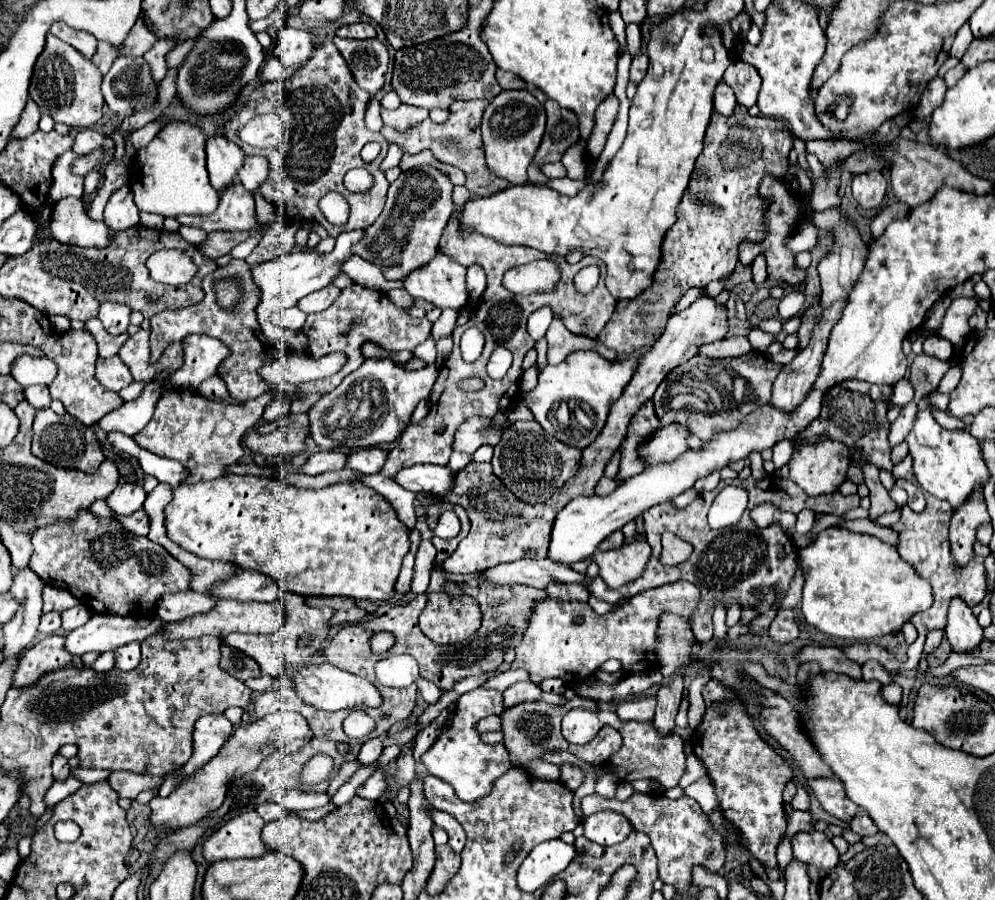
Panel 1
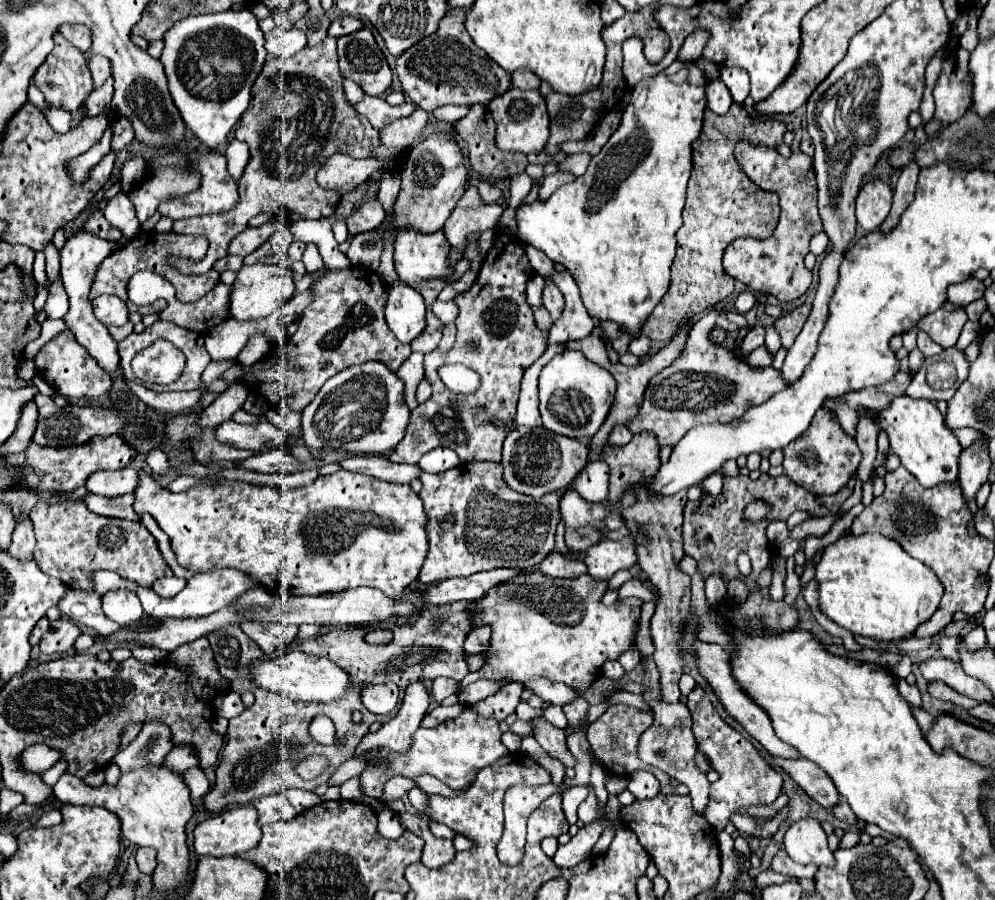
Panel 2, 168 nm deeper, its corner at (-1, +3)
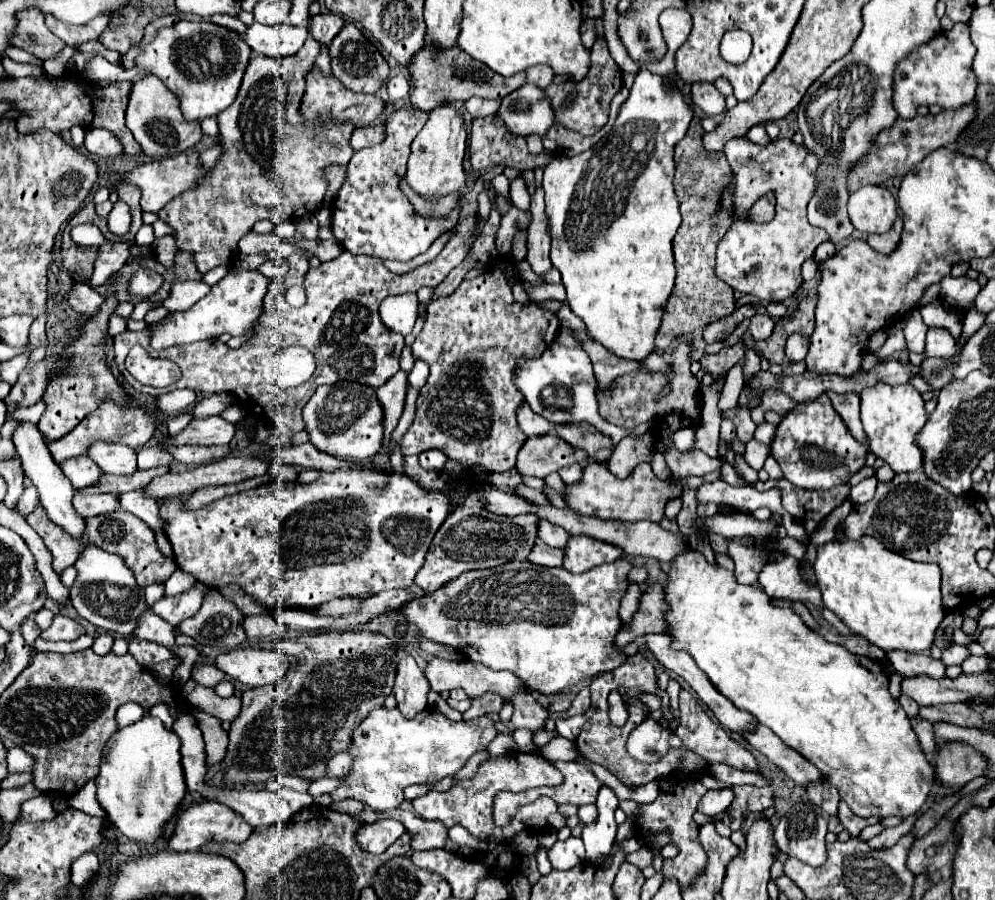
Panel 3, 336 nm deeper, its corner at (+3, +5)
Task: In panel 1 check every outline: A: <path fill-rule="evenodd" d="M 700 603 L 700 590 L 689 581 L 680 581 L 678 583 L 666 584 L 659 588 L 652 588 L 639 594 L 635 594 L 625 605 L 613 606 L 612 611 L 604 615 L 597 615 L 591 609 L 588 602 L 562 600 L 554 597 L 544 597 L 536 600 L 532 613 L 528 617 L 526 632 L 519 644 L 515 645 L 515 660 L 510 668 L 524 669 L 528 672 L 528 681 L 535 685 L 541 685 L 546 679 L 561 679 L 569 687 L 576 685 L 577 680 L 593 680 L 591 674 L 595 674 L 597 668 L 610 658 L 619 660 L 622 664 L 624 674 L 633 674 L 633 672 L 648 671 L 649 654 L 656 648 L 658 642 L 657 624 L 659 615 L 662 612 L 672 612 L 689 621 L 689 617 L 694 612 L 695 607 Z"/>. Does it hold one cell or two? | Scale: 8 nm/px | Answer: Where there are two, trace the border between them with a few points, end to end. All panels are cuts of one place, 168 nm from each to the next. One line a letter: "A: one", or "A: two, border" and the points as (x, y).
A: one

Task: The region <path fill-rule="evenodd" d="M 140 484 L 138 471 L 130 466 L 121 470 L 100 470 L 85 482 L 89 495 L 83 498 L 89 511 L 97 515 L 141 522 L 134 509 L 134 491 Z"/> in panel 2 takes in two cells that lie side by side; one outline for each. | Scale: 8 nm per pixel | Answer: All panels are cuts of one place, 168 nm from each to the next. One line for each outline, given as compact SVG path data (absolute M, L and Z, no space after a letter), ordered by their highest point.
M128 466L121 470L100 470L90 475L85 487L90 494L113 498L133 494L138 484L138 471Z
M89 494L83 498L83 501L88 506L88 510L93 511L97 515L141 522L140 514L133 507L134 500L134 494L113 498Z

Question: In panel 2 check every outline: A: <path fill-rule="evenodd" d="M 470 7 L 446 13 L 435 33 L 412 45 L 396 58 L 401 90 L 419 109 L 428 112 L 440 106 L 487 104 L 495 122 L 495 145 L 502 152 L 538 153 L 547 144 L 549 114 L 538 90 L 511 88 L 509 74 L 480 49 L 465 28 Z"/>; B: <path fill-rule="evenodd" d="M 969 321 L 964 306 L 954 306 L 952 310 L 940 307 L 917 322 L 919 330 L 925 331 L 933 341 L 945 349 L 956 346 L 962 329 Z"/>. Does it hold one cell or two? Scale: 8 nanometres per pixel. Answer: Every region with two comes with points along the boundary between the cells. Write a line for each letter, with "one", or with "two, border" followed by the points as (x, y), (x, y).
A: two, border (510, 88), (494, 96), (487, 104)
B: one

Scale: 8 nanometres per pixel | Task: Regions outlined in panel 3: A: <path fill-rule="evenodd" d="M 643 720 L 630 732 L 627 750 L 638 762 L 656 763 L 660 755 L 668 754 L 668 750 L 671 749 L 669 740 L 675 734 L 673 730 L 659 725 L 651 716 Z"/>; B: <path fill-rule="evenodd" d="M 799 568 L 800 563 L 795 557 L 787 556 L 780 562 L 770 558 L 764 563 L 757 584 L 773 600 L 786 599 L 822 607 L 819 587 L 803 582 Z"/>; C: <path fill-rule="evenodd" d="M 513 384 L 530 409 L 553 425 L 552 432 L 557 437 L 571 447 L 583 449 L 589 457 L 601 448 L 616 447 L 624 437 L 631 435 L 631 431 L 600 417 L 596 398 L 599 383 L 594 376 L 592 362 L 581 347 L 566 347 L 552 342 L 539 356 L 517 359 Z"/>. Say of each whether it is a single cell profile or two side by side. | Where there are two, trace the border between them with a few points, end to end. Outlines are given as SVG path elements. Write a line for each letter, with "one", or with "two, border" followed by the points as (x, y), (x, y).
A: one
B: one
C: two, border (553, 426), (588, 421), (605, 434), (614, 446)

